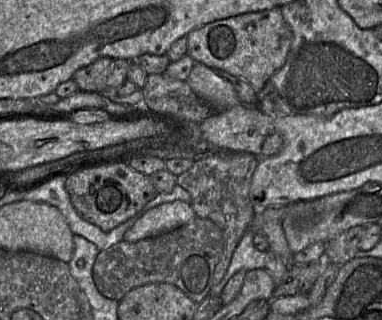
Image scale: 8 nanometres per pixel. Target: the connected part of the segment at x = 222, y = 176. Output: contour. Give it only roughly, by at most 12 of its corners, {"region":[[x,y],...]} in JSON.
{"region":[[212,151],[177,176],[196,216],[223,233],[221,281],[253,219],[259,158]]}

